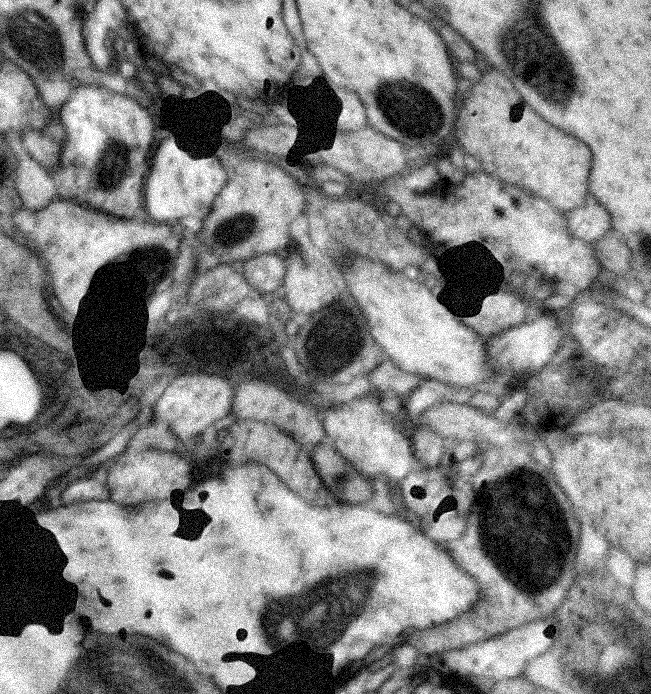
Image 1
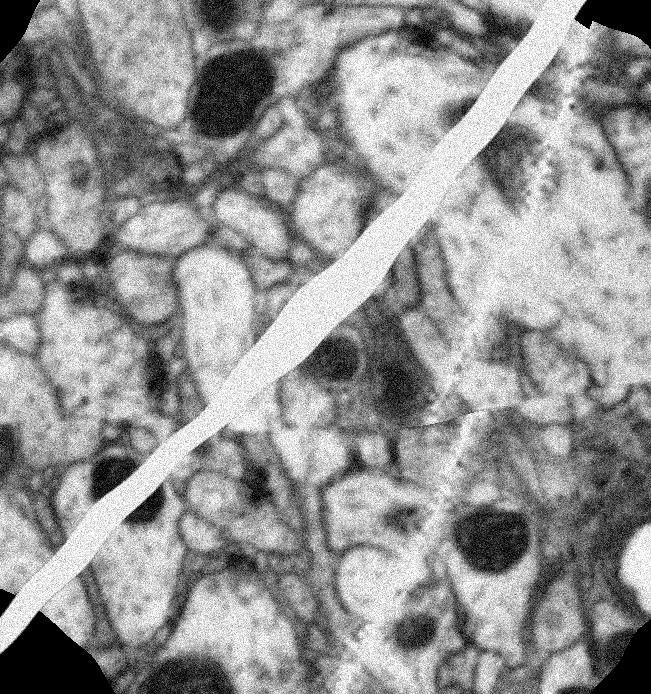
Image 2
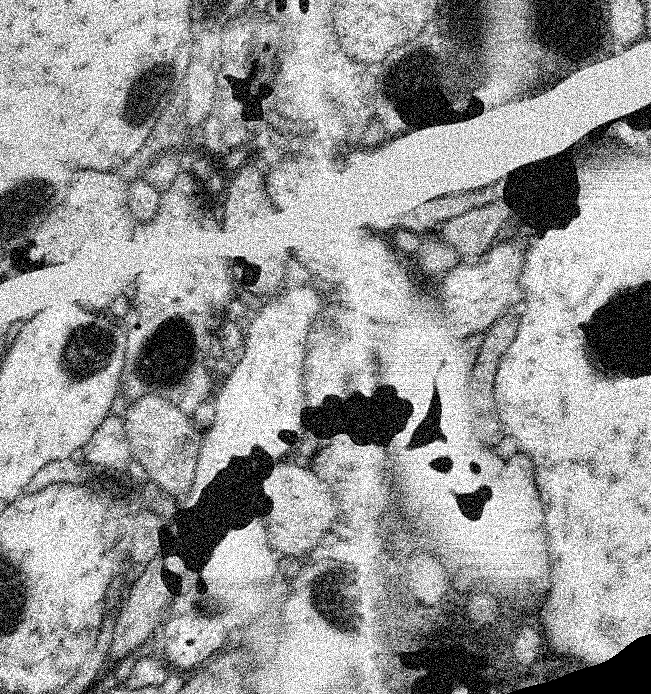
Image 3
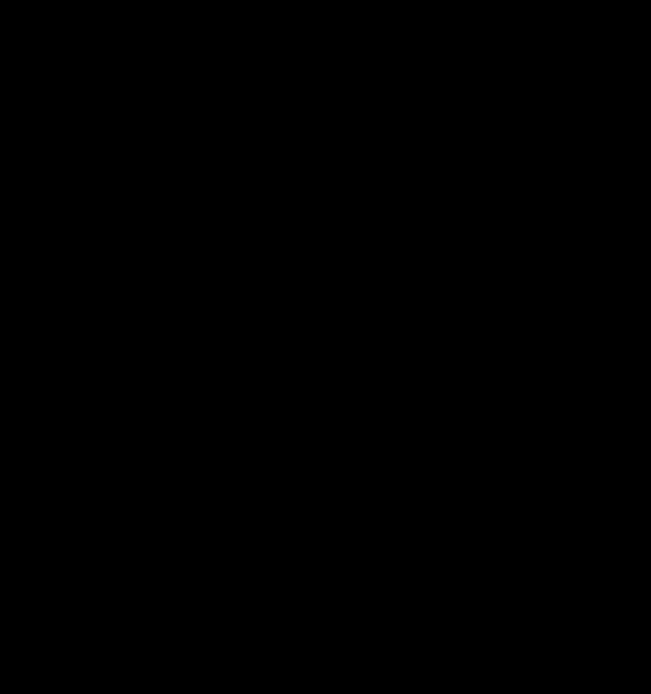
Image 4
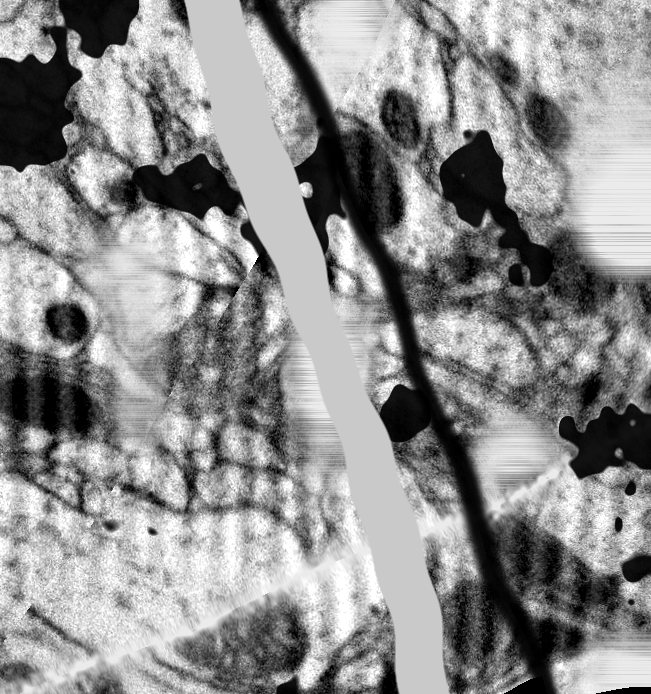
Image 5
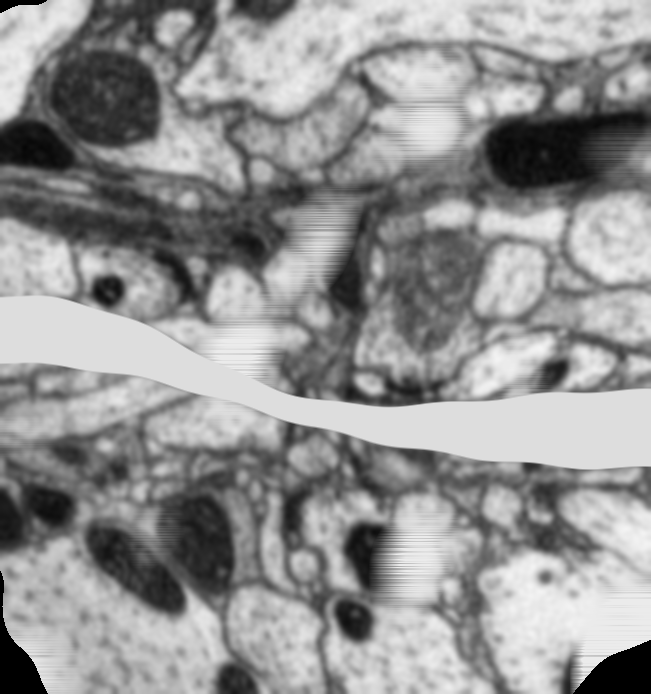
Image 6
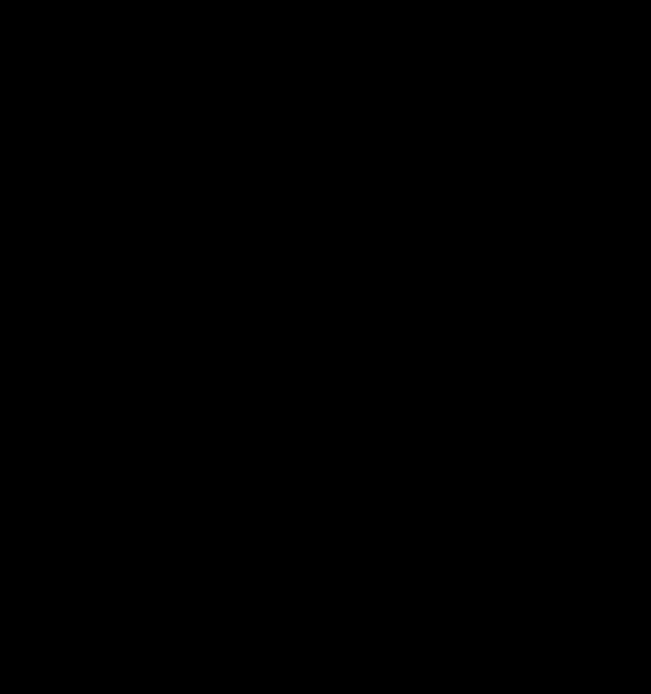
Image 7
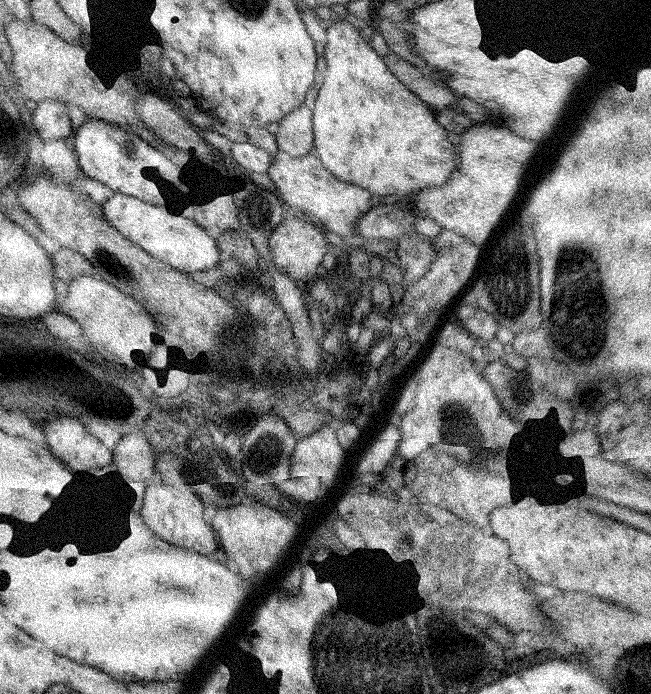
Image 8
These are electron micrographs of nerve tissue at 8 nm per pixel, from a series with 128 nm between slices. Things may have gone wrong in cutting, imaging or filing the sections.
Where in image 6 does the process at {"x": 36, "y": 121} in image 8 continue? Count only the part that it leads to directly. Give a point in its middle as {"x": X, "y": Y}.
{"x": 641, "y": 365}

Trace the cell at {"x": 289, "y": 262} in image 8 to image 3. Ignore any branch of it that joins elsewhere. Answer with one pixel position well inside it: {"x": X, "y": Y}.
{"x": 162, "y": 437}

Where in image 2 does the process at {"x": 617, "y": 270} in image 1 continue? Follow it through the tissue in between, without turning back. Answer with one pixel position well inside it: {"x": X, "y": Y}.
{"x": 26, "y": 295}

